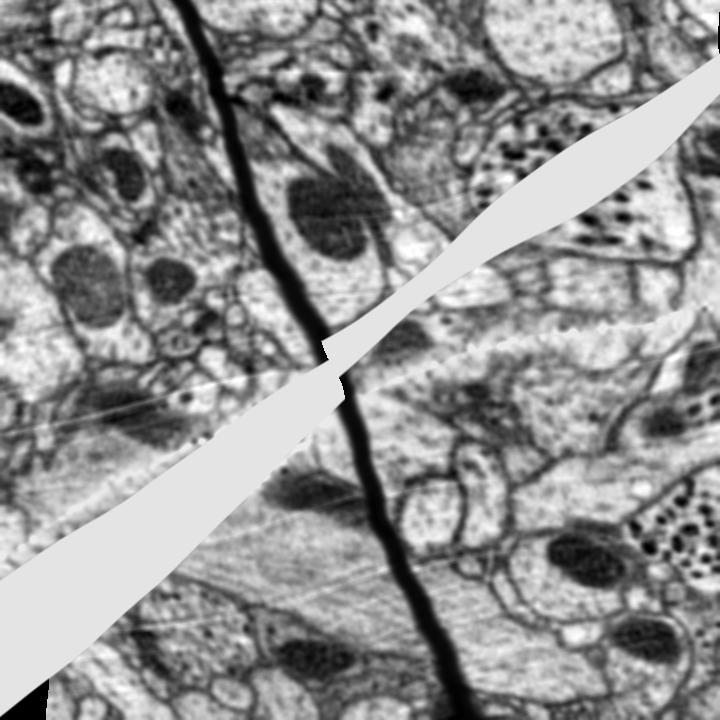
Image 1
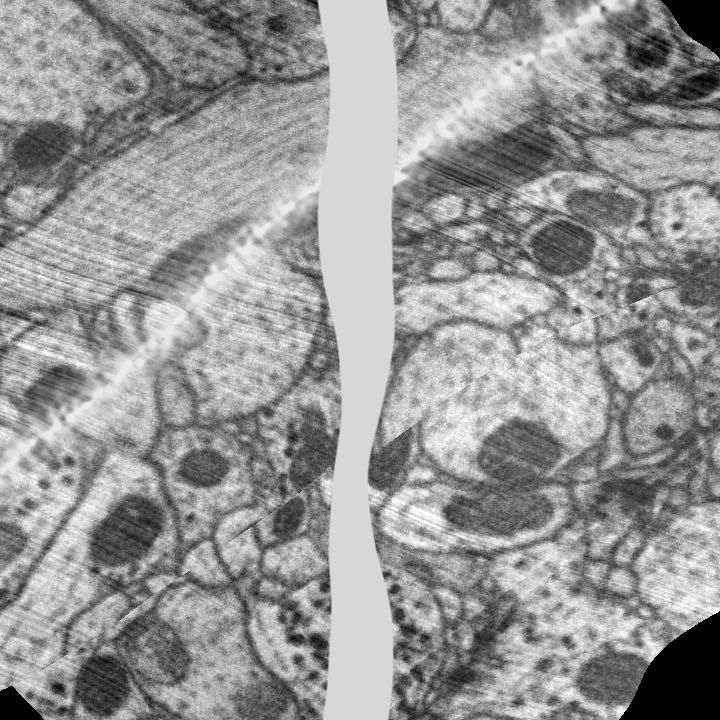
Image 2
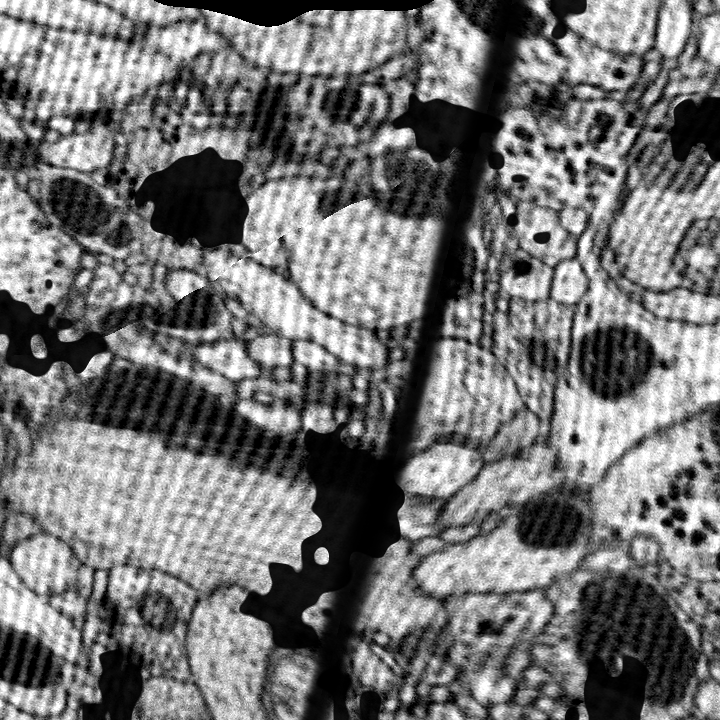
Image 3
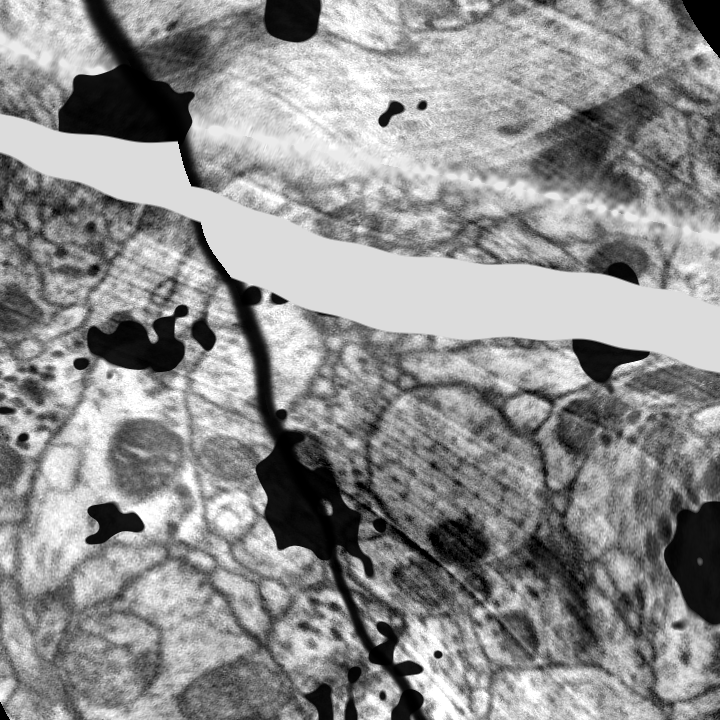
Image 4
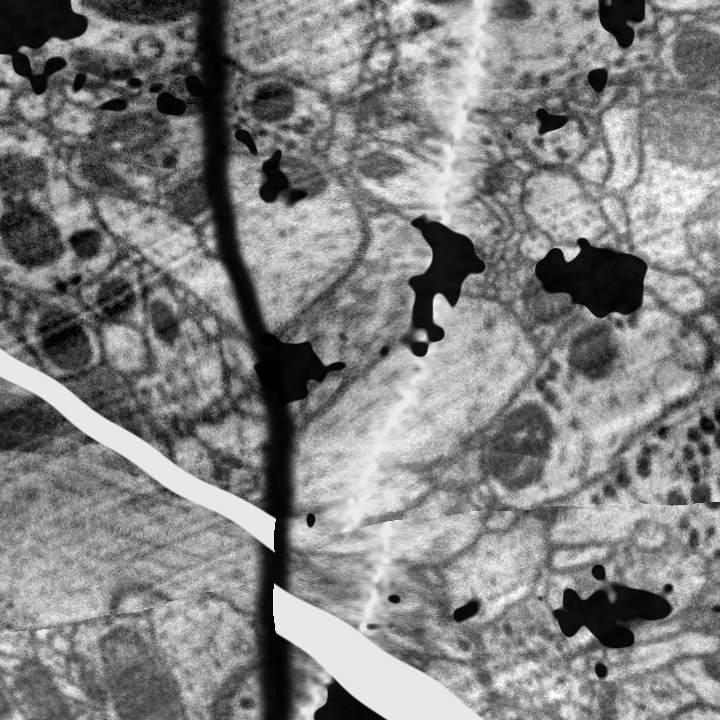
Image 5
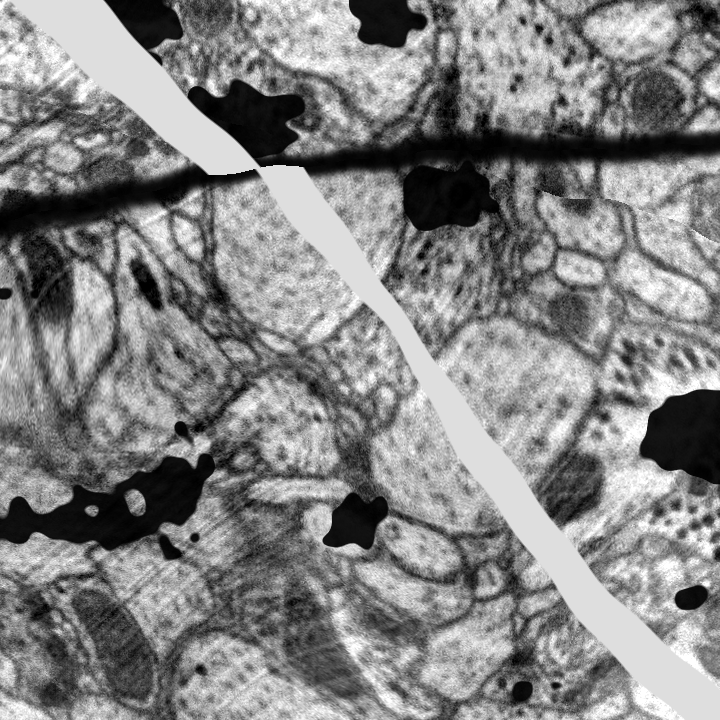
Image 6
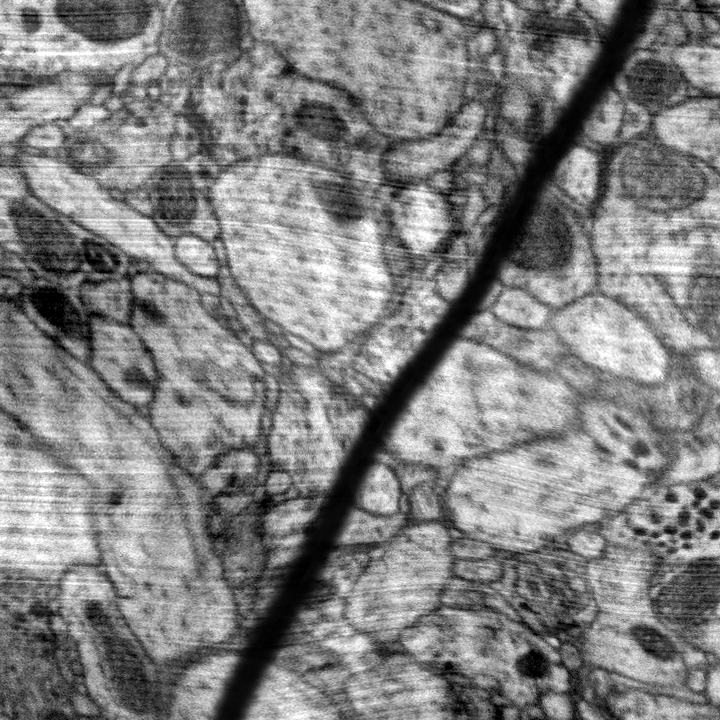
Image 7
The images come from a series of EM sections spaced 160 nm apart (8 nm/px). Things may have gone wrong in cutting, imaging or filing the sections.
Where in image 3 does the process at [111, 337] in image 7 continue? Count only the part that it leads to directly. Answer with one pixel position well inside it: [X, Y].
[230, 358]

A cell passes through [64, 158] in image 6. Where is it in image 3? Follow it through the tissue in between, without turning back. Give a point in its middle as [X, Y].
[89, 152]

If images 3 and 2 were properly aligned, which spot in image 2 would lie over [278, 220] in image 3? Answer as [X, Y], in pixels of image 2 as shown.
[576, 395]

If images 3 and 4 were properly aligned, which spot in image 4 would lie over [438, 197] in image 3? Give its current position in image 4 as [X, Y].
[429, 551]

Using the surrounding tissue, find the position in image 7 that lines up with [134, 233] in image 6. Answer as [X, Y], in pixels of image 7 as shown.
[154, 277]

